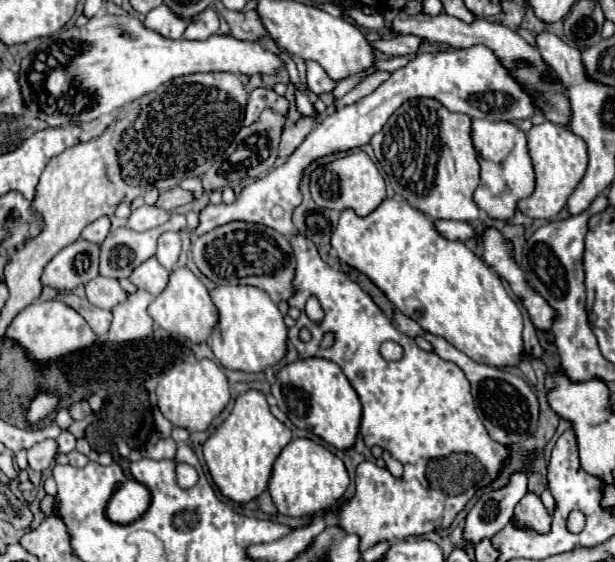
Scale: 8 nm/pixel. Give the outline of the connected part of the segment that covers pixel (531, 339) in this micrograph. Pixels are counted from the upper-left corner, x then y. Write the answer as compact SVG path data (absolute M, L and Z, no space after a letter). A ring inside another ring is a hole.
M522 308L521 311L524 319L524 329L522 335L524 341L524 349L526 349L526 352L531 355L541 357L544 354L544 349L539 342L536 334L536 329L532 325L526 309Z

